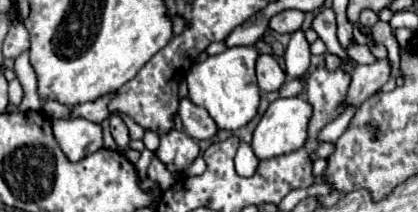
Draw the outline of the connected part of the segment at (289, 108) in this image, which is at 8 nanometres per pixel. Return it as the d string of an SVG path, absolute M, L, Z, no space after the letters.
M288 97L288 99L276 99L270 103L266 113L262 115L260 123L254 129L252 135L252 151L256 153L258 159L272 159L284 153L292 153L300 149L306 141L306 129L308 129L308 119L312 115L312 107L308 105L306 99L302 97Z

